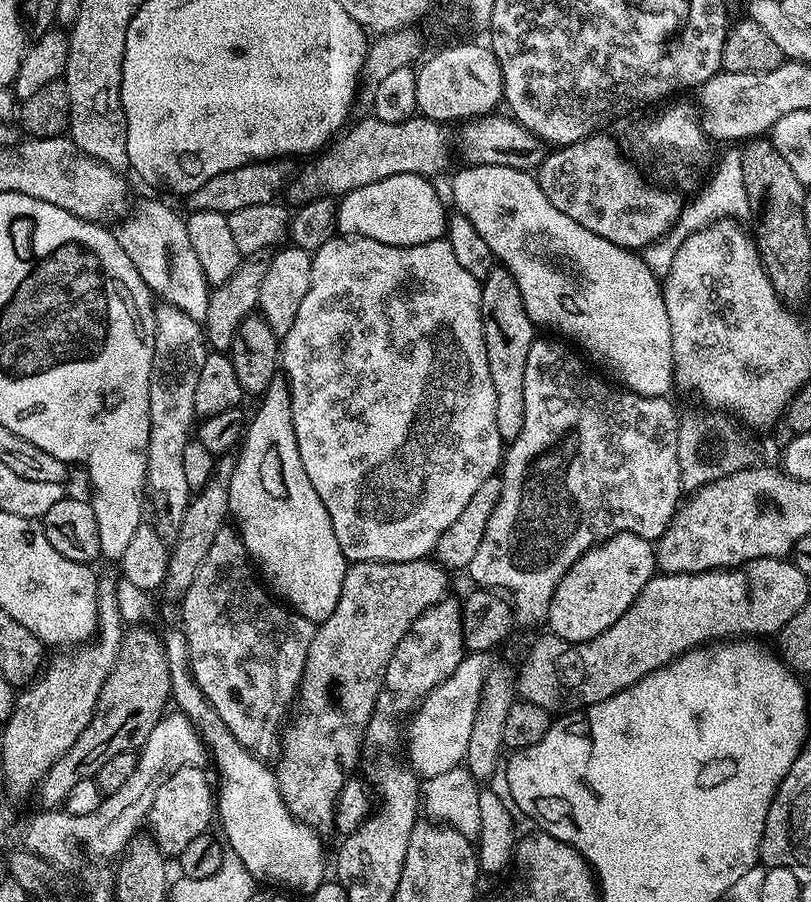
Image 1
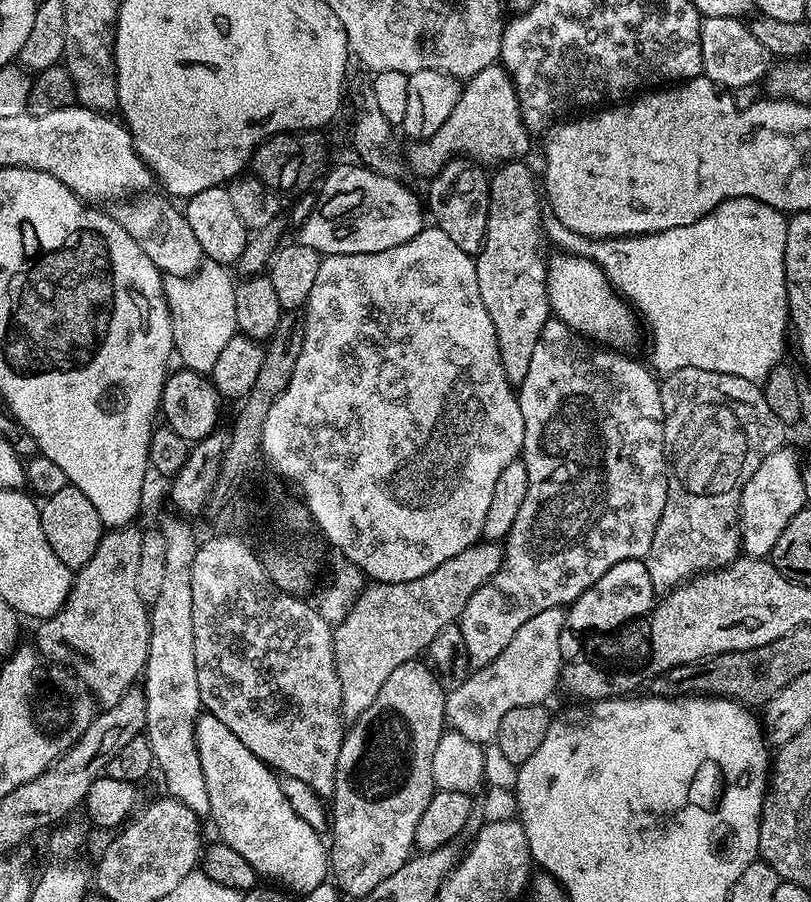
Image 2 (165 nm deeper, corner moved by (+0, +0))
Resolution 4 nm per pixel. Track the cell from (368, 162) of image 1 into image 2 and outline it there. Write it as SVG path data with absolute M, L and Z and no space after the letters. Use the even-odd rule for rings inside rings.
M499 63L486 66L476 76L469 76L460 89L458 106L450 110L450 118L438 126L429 140L414 140L407 146L406 168L416 176L436 176L452 160L467 158L481 166L509 164L511 160L524 160L533 137L520 113L520 99L512 76Z

